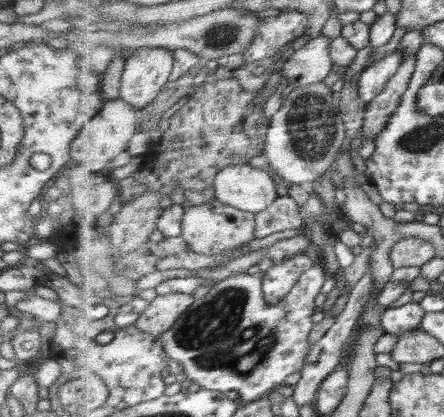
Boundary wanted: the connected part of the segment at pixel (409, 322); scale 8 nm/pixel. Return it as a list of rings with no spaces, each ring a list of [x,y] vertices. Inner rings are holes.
[[[410,303],[404,307],[388,309],[382,316],[382,325],[388,334],[402,337],[418,329],[426,315],[427,312],[420,303]]]

